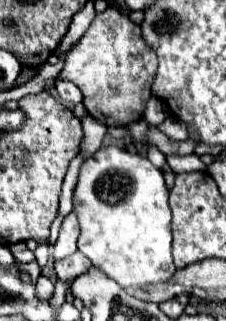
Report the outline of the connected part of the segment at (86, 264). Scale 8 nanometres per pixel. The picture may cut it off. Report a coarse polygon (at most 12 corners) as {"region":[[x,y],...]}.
{"region":[[82,254],[54,264],[62,282],[68,282],[67,302],[73,302],[74,278],[90,270],[92,262]]}

